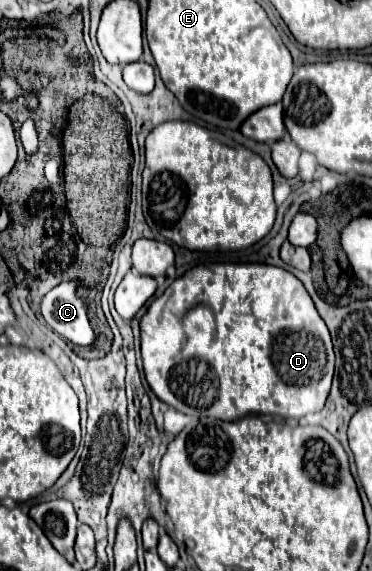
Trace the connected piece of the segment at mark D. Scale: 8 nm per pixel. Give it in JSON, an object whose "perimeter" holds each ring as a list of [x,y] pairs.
{"perimeter":[[[199,264],[155,298],[141,320],[145,378],[159,400],[189,416],[237,420],[245,414],[277,414],[299,420],[323,410],[335,372],[329,328],[309,292],[291,272],[269,264]]]}

